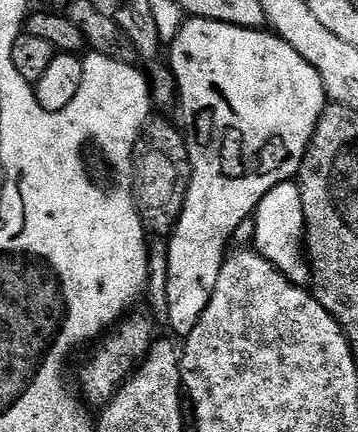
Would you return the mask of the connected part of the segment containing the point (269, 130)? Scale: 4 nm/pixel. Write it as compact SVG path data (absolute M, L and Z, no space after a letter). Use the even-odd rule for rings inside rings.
M192 17L181 23L180 32L176 34L175 39L171 40L170 47L172 47L170 70L176 77L179 94L183 98L185 95L196 106L197 111L196 145L194 141L194 150L191 152L192 179L188 183L185 205L183 211L181 211L180 219L177 220L176 226L172 229L170 238L167 240L168 256L166 262L166 269L168 269L170 323L177 333L180 334L180 337L187 337L194 329L194 325L198 325L198 321L202 321L202 313L206 313L206 309L210 305L210 297L218 285L218 277L222 273L222 265L230 251L228 242L235 237L236 230L247 219L249 222L255 216L256 206L260 204L262 197L266 197L266 193L270 193L270 189L274 189L274 185L295 180L299 176L300 166L306 157L308 146L312 143L316 126L319 125L320 119L324 115L324 109L329 106L330 96L328 90L324 87L324 81L318 69L310 61L306 61L306 57L302 57L302 53L298 53L298 49L294 49L285 39L281 39L279 35L268 29L239 27L238 25L230 25L222 21L214 21L213 19Z

